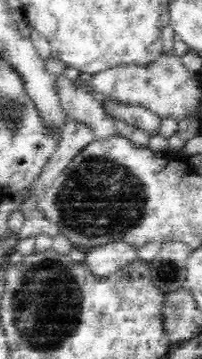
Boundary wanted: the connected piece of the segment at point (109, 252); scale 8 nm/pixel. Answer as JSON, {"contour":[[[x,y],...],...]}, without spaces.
{"contour":[[[109,244],[85,250],[84,269],[92,279],[107,279],[112,273],[121,270],[135,258],[136,250],[130,250],[126,244]]]}

